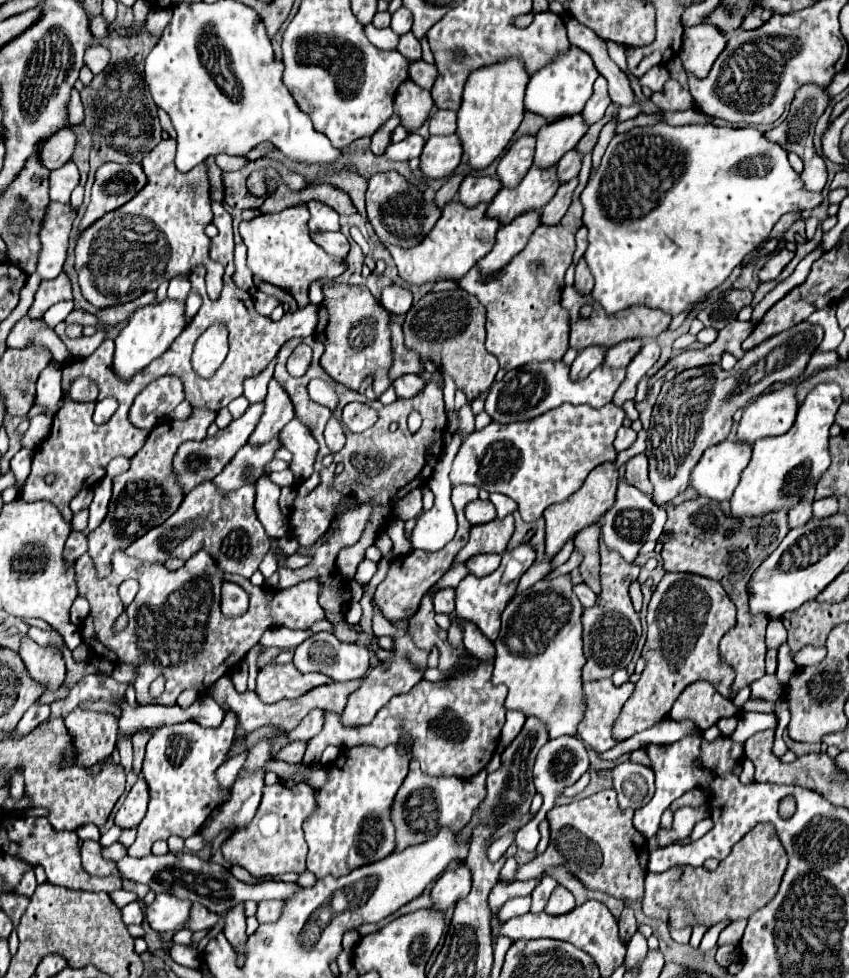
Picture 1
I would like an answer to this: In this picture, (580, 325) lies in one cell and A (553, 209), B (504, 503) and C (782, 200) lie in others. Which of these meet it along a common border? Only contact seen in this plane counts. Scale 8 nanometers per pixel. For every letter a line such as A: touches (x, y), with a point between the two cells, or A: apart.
A: apart
B: apart
C: touches (628, 307)

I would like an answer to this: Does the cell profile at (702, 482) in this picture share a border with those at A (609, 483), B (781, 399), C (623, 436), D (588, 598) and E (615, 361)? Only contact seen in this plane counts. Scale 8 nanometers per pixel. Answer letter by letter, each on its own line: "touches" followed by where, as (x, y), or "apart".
A: apart
B: touches (745, 442)
C: apart
D: apart
E: apart

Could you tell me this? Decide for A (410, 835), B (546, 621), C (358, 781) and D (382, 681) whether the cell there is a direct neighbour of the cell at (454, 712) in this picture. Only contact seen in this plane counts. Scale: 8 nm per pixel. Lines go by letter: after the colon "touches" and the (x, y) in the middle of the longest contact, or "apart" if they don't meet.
A: touches (444, 775)
B: touches (498, 685)
C: touches (380, 747)
D: touches (378, 711)

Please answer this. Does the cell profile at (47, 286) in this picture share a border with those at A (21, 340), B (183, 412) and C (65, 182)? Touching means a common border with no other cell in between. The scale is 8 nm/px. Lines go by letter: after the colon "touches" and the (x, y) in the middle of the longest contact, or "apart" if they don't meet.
A: touches (34, 317)
B: apart
C: apart

